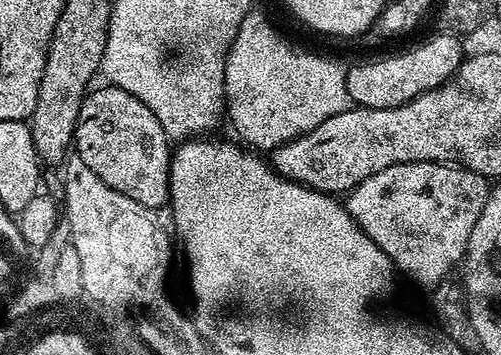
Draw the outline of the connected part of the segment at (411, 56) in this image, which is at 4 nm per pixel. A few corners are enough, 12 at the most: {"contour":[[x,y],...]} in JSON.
{"contour":[[438,31],[415,49],[346,69],[363,109],[391,109],[450,80],[463,42]]}

